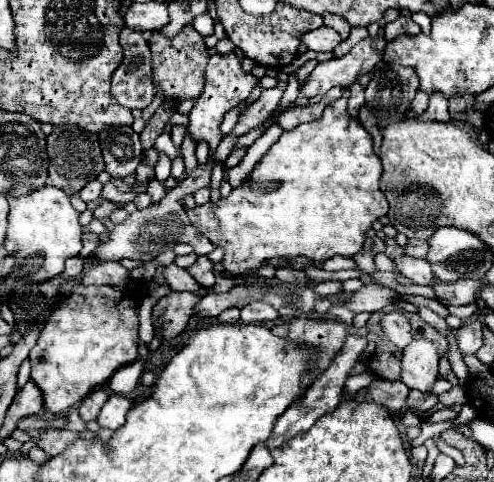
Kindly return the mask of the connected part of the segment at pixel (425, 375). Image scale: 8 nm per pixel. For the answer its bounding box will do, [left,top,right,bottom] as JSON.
[402,340,438,392]

